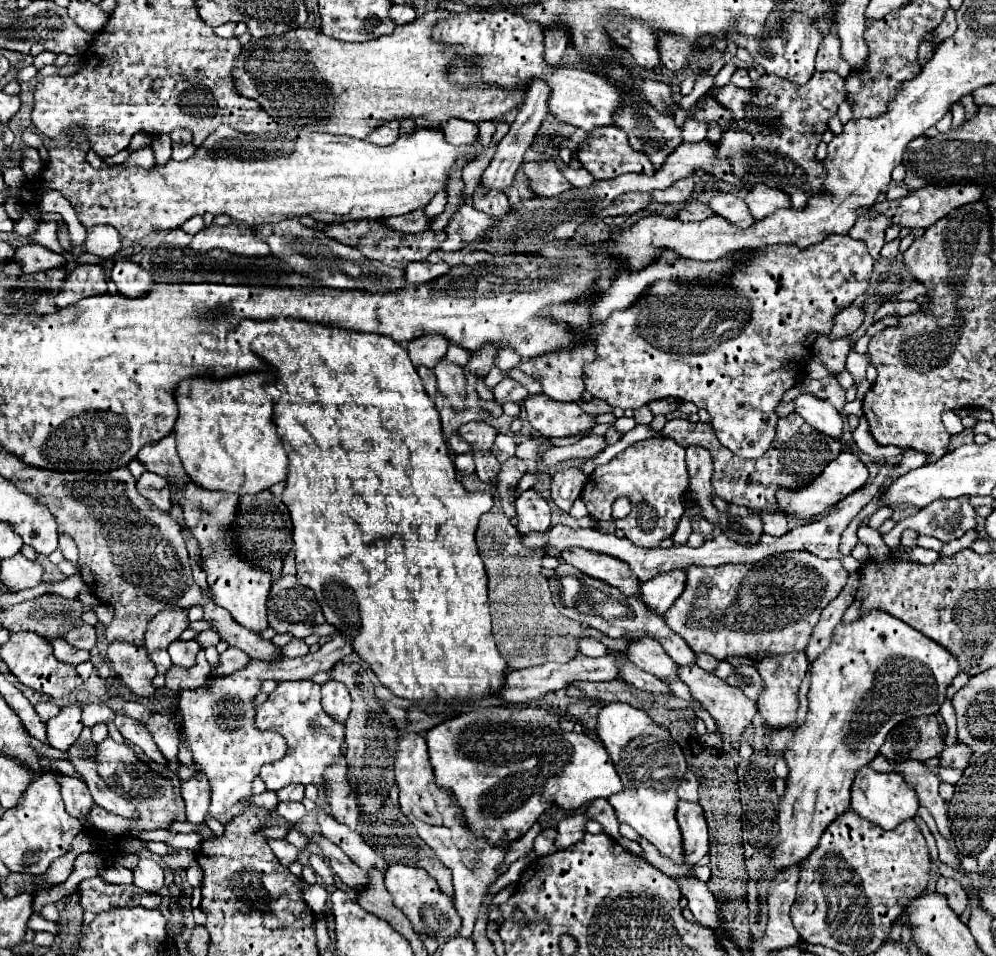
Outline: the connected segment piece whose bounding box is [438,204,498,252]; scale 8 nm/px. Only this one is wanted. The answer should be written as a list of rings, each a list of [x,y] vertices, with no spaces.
[[[462,204],[458,212],[450,218],[446,226],[446,240],[438,246],[440,250],[460,250],[472,242],[482,242],[488,230],[494,230],[498,224],[494,218],[478,212],[470,204]]]

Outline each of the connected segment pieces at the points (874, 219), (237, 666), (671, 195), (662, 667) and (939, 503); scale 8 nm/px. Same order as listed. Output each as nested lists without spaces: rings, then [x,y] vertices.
[[[860,208],[856,212],[856,226],[848,232],[850,238],[856,240],[864,240],[868,246],[868,252],[872,254],[872,258],[880,256],[880,250],[884,246],[884,234],[890,228],[890,218],[886,218],[886,214],[874,214],[872,216],[872,208]]]
[[[228,648],[224,654],[220,654],[220,668],[216,674],[234,674],[242,668],[246,668],[252,662],[252,658],[238,650],[238,648]]]
[[[684,178],[684,180],[674,182],[666,190],[654,190],[652,198],[660,204],[682,204],[690,198],[692,190],[694,190],[694,178]]]
[[[638,638],[632,640],[628,650],[630,660],[642,668],[644,672],[654,674],[660,680],[678,678],[678,664],[662,650],[662,646],[654,638]]]
[[[970,496],[962,498],[940,498],[924,508],[920,508],[914,516],[900,520],[894,528],[882,536],[890,549],[899,546],[901,533],[912,528],[920,534],[934,536],[942,542],[950,542],[960,538],[964,532],[976,526],[976,510],[970,506]]]

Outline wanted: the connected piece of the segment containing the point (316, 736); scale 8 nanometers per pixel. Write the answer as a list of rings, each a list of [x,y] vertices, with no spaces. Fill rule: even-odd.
[[[312,680],[278,682],[276,690],[270,692],[270,696],[266,698],[266,702],[256,710],[254,726],[256,726],[258,730],[274,730],[274,732],[278,732],[278,734],[286,740],[288,748],[292,750],[292,752],[288,752],[284,758],[280,758],[280,760],[276,760],[276,762],[272,762],[272,764],[262,766],[260,778],[262,778],[262,782],[266,784],[268,790],[274,790],[274,792],[276,792],[276,790],[280,790],[280,788],[284,788],[284,786],[288,786],[288,784],[294,784],[294,782],[304,784],[304,786],[306,786],[306,784],[316,784],[316,786],[320,786],[320,788],[326,786],[324,772],[336,762],[336,758],[338,758],[340,752],[342,752],[342,744],[344,744],[344,724],[338,722],[338,720],[334,720],[334,718],[322,708],[322,704],[320,704],[320,684],[316,684],[316,682],[312,682]]]

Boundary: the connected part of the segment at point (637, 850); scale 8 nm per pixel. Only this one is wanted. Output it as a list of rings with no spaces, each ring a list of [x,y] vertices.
[[[620,836],[616,842],[618,842],[626,852],[630,852],[630,854],[634,854],[634,856],[638,856],[638,858],[644,858],[644,850],[642,850],[642,846],[640,846],[636,840],[630,840],[630,838]]]

